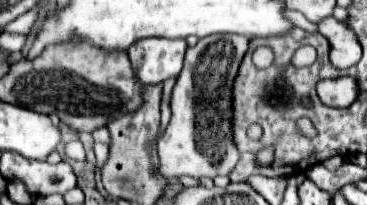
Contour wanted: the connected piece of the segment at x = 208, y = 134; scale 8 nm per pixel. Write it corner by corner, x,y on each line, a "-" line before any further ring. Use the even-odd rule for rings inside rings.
214,34
198,40
194,48
186,50
184,68
176,80
172,92
172,120
168,130
176,130
176,148
160,140
158,154
166,178
194,176
216,178
228,176
240,160
240,152
234,144
232,132
232,88
242,64
242,56
248,52
250,40
236,34

